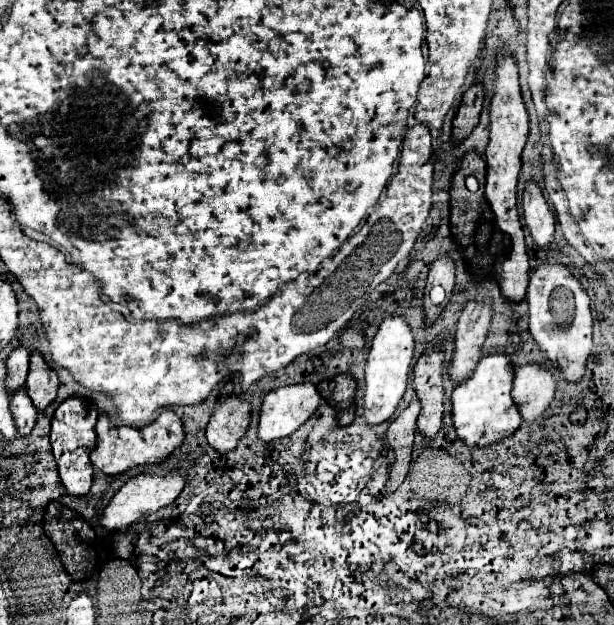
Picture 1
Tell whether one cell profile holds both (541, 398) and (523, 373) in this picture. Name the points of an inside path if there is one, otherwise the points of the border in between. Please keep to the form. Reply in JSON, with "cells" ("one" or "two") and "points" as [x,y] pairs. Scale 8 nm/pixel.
{"cells":"one","points":[[536,386]]}

